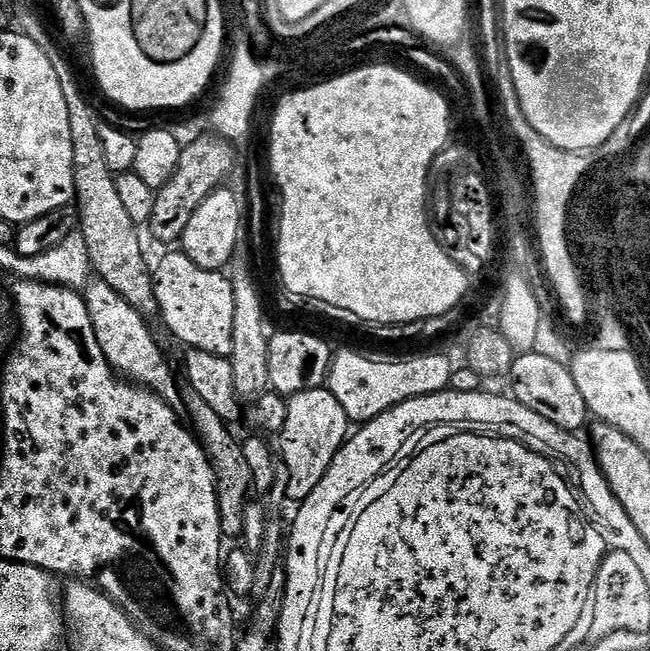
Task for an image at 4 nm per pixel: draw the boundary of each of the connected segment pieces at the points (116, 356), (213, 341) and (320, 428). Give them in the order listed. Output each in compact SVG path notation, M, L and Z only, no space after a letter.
M96 278L83 289L82 295L90 310L90 322L94 326L94 334L98 338L98 346L102 346L102 354L108 363L121 377L127 378L137 386L143 386L149 392L155 392L169 402L181 399L181 389L176 386L172 377L172 368L164 357L158 341L152 337L148 329L149 321L140 315L134 306L127 304L106 281Z
M183 251L168 252L160 260L160 265L155 265L154 279L156 282L156 301L160 307L159 319L164 320L164 324L181 340L182 343L188 344L189 349L197 348L198 350L206 350L206 354L214 354L215 356L231 357L232 339L234 338L234 290L232 289L232 281L223 271L211 272L202 266L198 266L194 262L190 262L190 258L184 255Z
M327 387L299 392L287 397L286 401L286 420L278 436L280 448L284 451L284 464L288 467L288 496L295 502L302 502L314 490L314 486L322 482L338 450L344 447L344 441L350 435L350 421L338 398L334 398Z

